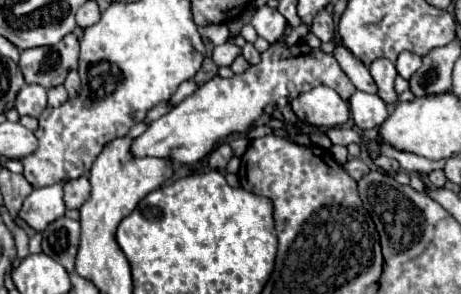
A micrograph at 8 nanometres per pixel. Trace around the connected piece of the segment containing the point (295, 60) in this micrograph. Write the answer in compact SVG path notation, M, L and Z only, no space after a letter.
M281 39L261 53L261 61L257 65L249 65L245 73L233 75L231 79L215 75L211 81L203 83L167 115L153 121L149 129L133 141L131 153L135 157L169 157L173 163L195 163L207 157L225 137L247 133L249 127L263 115L267 105L285 107L299 93L317 85L335 89L343 101L349 101L349 97L357 91L331 53L307 47L305 53L297 55L297 45L287 45L285 39Z

